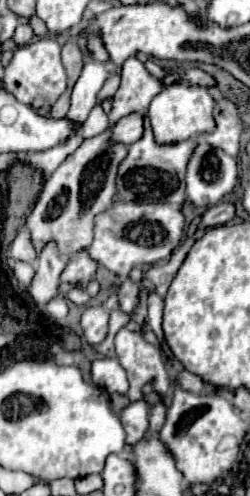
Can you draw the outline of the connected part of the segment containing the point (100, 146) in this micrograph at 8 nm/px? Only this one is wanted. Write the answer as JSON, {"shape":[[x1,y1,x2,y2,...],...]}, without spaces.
{"shape":[[110,131,84,139,84,143,46,179,32,213,26,217,26,229,30,231,30,239,38,255,44,249,44,243,50,241,56,243,60,257,64,259,90,247,92,223,96,215,104,213,112,205,116,193,116,171,128,151,126,145,108,143,108,135]]}

